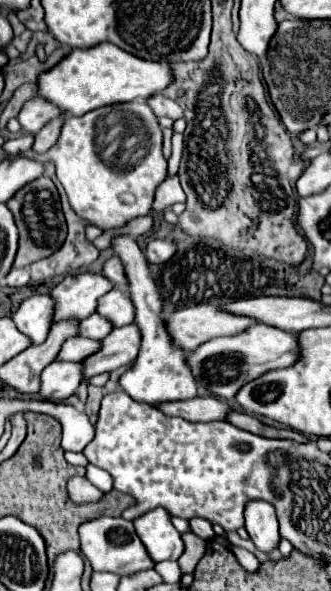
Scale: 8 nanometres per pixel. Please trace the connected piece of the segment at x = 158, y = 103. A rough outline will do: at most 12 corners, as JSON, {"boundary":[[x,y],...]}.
{"boundary":[[164,94],[146,102],[158,118],[184,118],[182,108]]}

